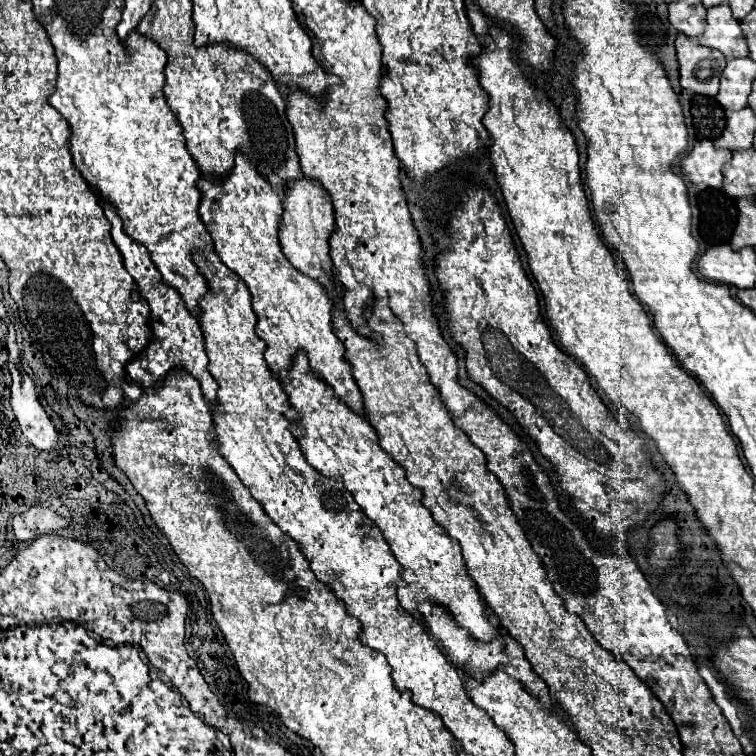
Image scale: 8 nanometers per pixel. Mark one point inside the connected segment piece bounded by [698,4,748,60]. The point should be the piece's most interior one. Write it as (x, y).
(722, 32)

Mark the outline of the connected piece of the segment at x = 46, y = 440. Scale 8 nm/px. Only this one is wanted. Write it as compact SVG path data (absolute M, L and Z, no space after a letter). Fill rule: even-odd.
M14 366L10 374L12 374L10 406L20 424L22 434L36 450L52 450L58 442L58 432L38 402L32 378L24 374L22 366Z

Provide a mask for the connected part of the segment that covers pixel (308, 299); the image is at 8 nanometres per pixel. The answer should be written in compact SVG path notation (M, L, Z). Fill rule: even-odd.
M236 154L234 168L224 180L214 180L200 174L196 182L202 192L200 220L210 236L214 236L214 248L220 260L236 272L252 294L252 308L258 316L256 334L266 342L266 362L274 376L284 376L290 368L290 360L298 350L304 350L310 368L342 398L356 414L364 418L362 394L352 378L348 362L344 360L344 344L338 342L332 332L332 302L322 284L296 270L282 254L278 242L282 196L268 184L268 180L256 170L256 164Z

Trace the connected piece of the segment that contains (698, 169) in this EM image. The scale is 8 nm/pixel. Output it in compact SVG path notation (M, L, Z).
M700 140L682 160L678 160L678 168L694 186L720 188L722 166L728 162L728 158L732 158L730 150L720 150L714 148L710 140Z

